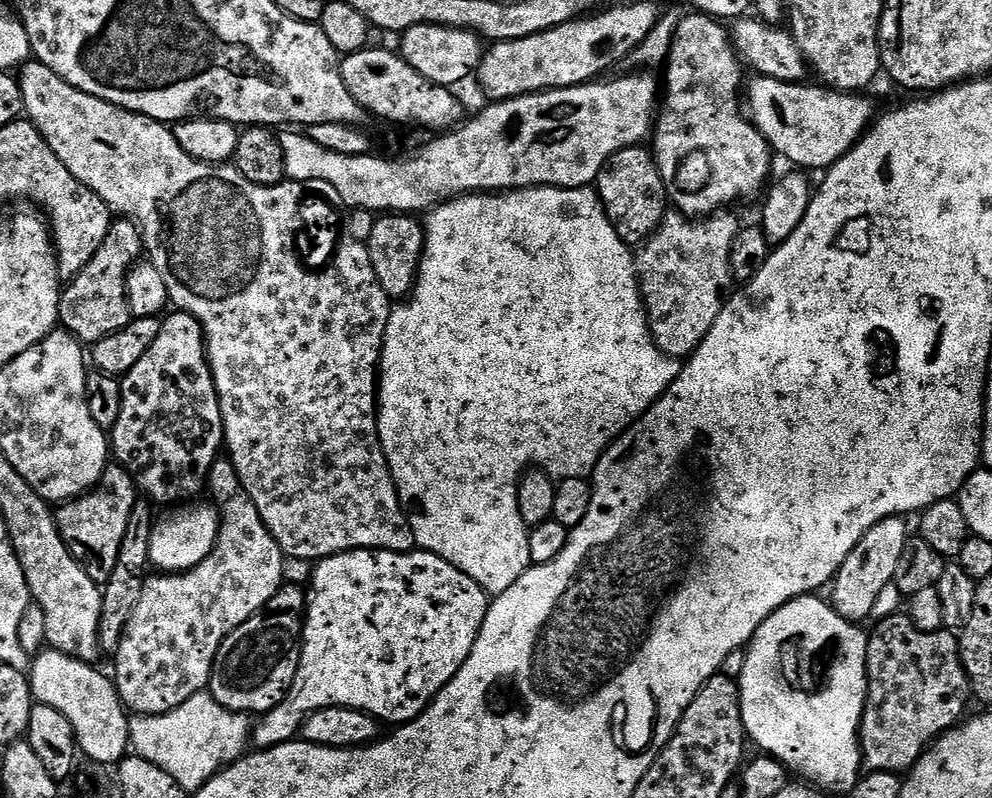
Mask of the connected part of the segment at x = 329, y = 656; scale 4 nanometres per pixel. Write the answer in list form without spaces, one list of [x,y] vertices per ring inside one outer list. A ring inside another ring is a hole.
[[[356,548],[352,552],[339,552],[336,556],[328,556],[315,565],[312,572],[312,589],[306,592],[306,611],[304,614],[304,638],[300,645],[300,661],[298,674],[286,694],[286,698],[272,711],[272,732],[276,736],[288,736],[297,739],[301,735],[304,721],[312,713],[323,708],[353,708],[359,712],[369,712],[381,722],[389,720],[392,726],[399,726],[413,720],[418,714],[428,709],[434,697],[452,681],[454,674],[466,662],[470,650],[474,650],[474,642],[482,630],[482,622],[488,613],[490,597],[474,578],[462,574],[450,562],[438,558],[433,552],[413,550],[410,552],[385,552],[371,548]]]

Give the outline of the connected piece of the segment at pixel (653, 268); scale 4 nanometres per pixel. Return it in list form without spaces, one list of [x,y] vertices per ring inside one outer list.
[[[669,210],[664,213],[659,230],[635,253],[636,279],[640,282],[640,296],[648,312],[648,329],[656,345],[667,356],[691,356],[706,334],[710,334],[718,314],[722,314],[726,297],[734,284],[730,270],[730,246],[734,246],[734,238],[742,227],[734,213],[721,210],[703,218],[689,218],[683,212]]]

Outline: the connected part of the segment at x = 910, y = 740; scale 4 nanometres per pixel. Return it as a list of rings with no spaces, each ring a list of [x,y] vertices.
[[[906,614],[885,616],[877,624],[880,625],[871,629],[868,637],[868,693],[860,719],[858,745],[868,772],[904,774],[920,761],[938,737],[965,719],[968,700],[973,699],[972,687],[960,657],[960,641],[955,631],[923,632]]]

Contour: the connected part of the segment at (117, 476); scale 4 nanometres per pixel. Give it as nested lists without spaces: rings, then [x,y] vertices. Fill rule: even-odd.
[[[109,466],[104,476],[91,492],[85,492],[74,500],[55,509],[56,525],[70,550],[70,554],[83,566],[95,584],[103,585],[114,574],[114,562],[118,562],[118,550],[122,550],[122,534],[126,534],[126,522],[130,522],[130,510],[138,499],[136,484],[125,468]]]

